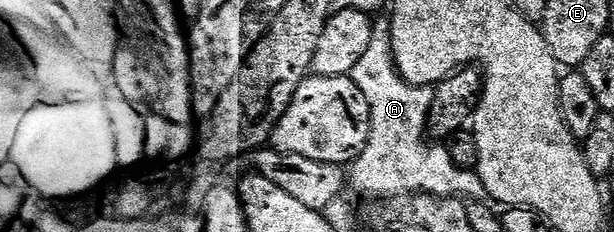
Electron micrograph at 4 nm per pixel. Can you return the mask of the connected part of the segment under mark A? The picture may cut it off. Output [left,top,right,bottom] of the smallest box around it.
[350,20,484,199]

